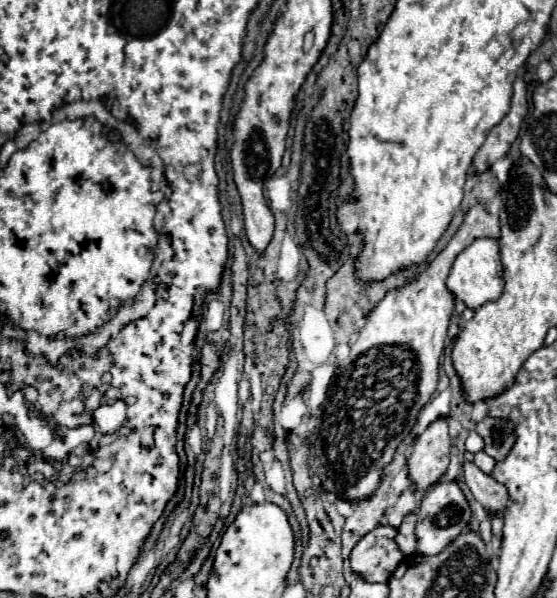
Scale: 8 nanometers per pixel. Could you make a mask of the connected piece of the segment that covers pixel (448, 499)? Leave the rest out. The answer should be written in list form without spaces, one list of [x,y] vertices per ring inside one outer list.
[[[437,482],[425,492],[419,512],[417,512],[417,552],[419,554],[439,554],[451,540],[455,540],[467,526],[471,518],[469,502],[457,482]]]

